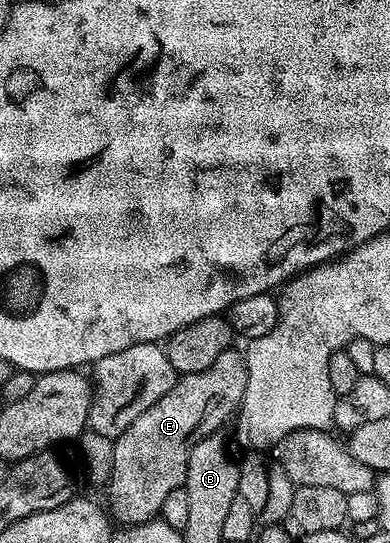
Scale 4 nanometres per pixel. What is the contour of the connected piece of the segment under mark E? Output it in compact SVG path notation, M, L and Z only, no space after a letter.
M236 348L228 349L207 367L207 371L178 376L171 391L167 391L155 407L147 407L123 435L116 437L113 442L115 459L107 486L107 512L116 524L118 521L118 526L143 525L160 514L168 493L185 484L187 463L195 443L214 436L217 428L236 414L246 387L245 354Z

